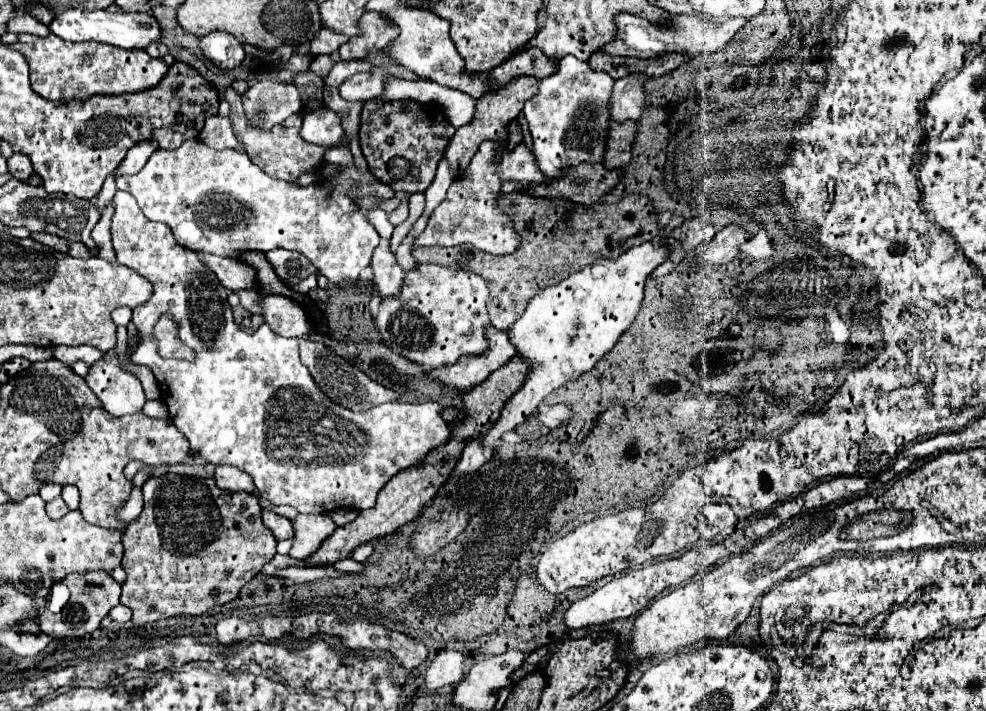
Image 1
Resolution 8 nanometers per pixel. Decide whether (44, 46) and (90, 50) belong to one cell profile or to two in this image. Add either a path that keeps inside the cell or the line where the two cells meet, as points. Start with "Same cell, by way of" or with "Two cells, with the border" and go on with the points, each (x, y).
Same cell, by way of (53, 52)

